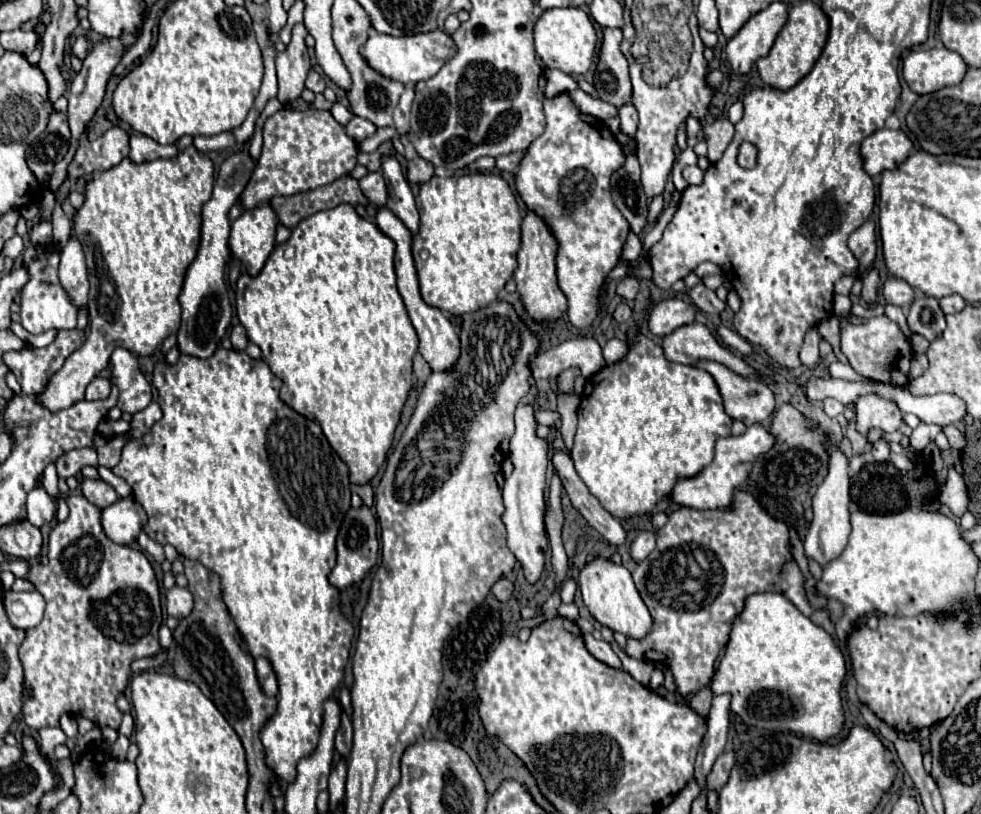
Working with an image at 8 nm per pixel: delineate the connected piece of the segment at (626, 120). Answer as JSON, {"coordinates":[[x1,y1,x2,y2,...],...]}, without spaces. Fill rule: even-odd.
{"coordinates":[[626,103,624,107,618,109,618,117,620,117,620,129,626,135,634,137,636,127,638,127,638,111,636,111,636,107,632,103]]}

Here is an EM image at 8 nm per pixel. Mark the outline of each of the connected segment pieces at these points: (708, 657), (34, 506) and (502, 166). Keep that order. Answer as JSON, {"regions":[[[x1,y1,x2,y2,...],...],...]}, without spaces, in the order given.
{"regions":[[[736,491,732,509,714,509,714,511,696,511,696,509,678,509,670,515,668,523,658,529,656,551,648,559,636,565,632,573,636,587,648,605,654,617,652,633,638,641,628,639,628,655,636,659,664,661,674,673,674,683,682,695,696,693,710,683,714,673,714,663,728,643,728,635,734,619,744,609,744,599,754,593,782,593,790,599,806,617,812,613,812,607,804,593,804,575,800,573,792,553,790,553,790,531,782,521,772,519,758,501,746,491]],[[36,487,28,493,28,521,34,525,34,527,42,527,46,523,50,523,56,515,56,503,54,499,42,489,42,487]],[[510,153,510,155,504,155,504,157,498,157,496,159,496,169,498,171,510,171,514,173,518,169,518,161,522,159,524,153]]]}

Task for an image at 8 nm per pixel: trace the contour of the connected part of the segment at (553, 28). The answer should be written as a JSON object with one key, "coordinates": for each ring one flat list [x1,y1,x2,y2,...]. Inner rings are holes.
{"coordinates":[[546,9,534,25,534,45,536,55,548,69,560,69,568,75,582,75,592,65,592,55,596,47,596,31,590,17,582,9]]}

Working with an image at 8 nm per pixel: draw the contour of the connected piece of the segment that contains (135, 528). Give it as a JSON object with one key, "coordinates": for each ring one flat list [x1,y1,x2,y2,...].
{"coordinates":[[132,497,120,499,114,505,102,509,102,527,106,535,120,545,136,543,146,521,146,511]]}

